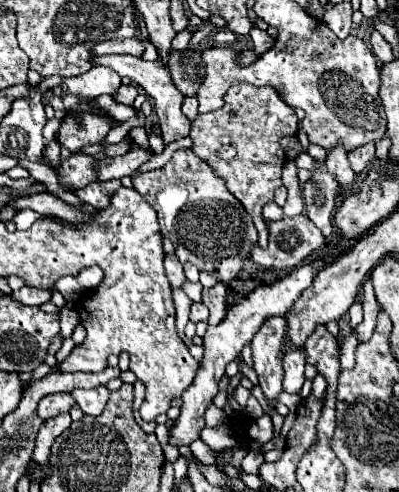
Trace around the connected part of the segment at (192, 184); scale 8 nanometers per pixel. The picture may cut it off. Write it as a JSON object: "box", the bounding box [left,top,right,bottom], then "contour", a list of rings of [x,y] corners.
{"box":[132,149,258,283],"contour":[[[178,149],[160,169],[132,175],[134,189],[156,209],[160,233],[168,237],[182,265],[192,263],[220,283],[234,281],[258,243],[258,231],[242,203],[226,189],[226,181],[192,149]]]}

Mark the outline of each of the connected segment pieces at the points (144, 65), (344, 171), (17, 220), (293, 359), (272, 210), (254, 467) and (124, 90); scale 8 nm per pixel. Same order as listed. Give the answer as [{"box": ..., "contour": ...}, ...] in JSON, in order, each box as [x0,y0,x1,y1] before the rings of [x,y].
[{"box":[92,55,190,145],"contour":[[[96,55],[96,57],[92,57],[92,65],[104,65],[108,69],[116,71],[120,77],[126,75],[128,79],[132,79],[136,85],[140,85],[154,99],[154,113],[160,119],[160,129],[162,129],[162,137],[164,137],[166,145],[188,135],[190,119],[186,119],[180,111],[184,95],[178,93],[176,85],[170,81],[170,73],[166,73],[166,67],[162,65],[162,59],[159,55],[156,61],[144,61],[142,57],[132,57],[132,55],[106,55],[106,57]]]},{"box":[326,145,356,185],"contour":[[[334,145],[334,149],[326,151],[326,165],[328,171],[338,177],[340,185],[354,183],[356,173],[350,169],[350,163],[346,159],[346,149],[342,149],[342,145]]]},{"box":[12,209,41,231],"contour":[[[21,209],[13,218],[12,222],[16,226],[16,230],[22,231],[29,229],[29,227],[41,217],[31,209]]]},{"box":[282,349,306,393],"contour":[[[288,349],[282,361],[284,361],[284,391],[300,393],[304,383],[304,365],[306,365],[304,349]]]},{"box":[262,201,284,223],"contour":[[[272,201],[272,203],[268,203],[268,205],[262,209],[262,217],[264,217],[264,221],[268,223],[268,221],[278,221],[278,219],[282,219],[284,213],[282,213],[282,207],[278,207],[278,205]]]},{"box":[242,451,264,475],"contour":[[[248,451],[248,455],[242,459],[242,471],[258,475],[258,469],[262,463],[264,463],[264,457],[260,451]]]},{"box":[114,83,138,105],"contour":[[[130,83],[130,85],[120,85],[120,89],[114,93],[114,99],[116,99],[118,103],[132,105],[134,99],[136,99],[136,95],[138,95],[138,89]]]}]

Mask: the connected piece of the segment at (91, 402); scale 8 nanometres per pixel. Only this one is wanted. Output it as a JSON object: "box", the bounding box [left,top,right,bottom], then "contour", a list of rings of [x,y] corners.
{"box":[70,385,108,415],"contour":[[[100,385],[98,389],[74,389],[70,395],[86,415],[100,415],[108,401],[108,389],[104,385]]]}

